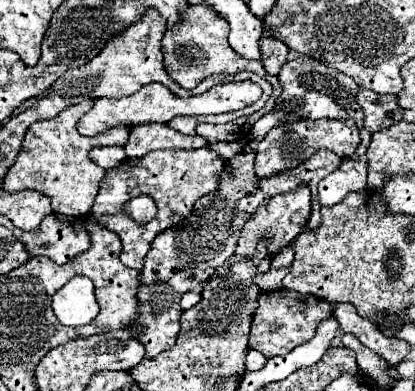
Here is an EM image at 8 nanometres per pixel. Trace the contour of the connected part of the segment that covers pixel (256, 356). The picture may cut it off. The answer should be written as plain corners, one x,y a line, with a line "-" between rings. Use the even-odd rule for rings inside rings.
248,350
246,354
246,372
254,372
254,370
262,370
266,364
266,358
260,352

